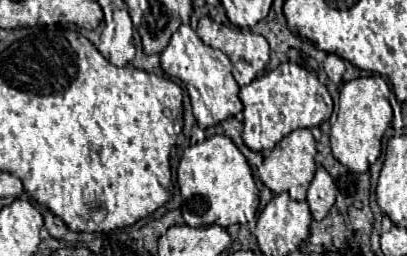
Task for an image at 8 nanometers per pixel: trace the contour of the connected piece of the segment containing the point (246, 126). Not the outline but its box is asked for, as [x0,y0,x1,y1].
[239,62,333,150]

